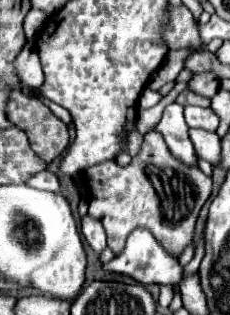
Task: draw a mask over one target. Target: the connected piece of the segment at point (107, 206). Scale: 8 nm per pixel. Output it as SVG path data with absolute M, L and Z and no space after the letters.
M158 131L144 135L142 153L132 157L130 165L120 167L116 161L104 161L90 167L88 171L82 171L80 179L86 183L90 195L88 215L104 223L108 247L114 253L124 249L128 233L138 227L146 227L170 253L180 255L192 241L196 219L212 191L212 179L200 169L190 169L176 161Z

